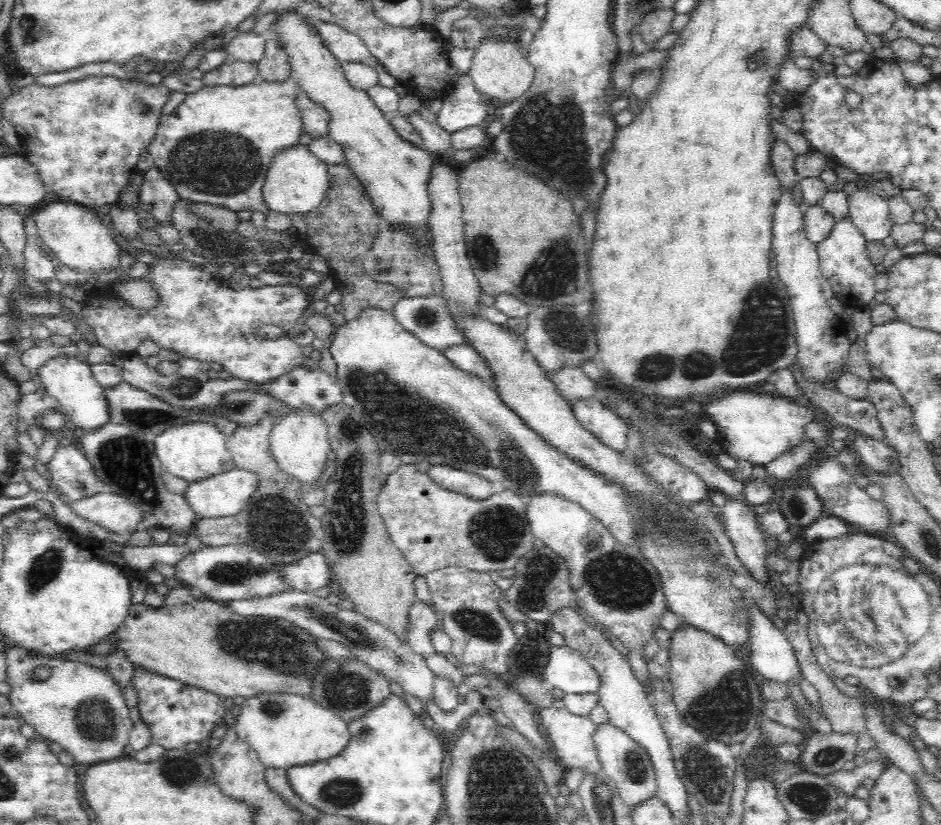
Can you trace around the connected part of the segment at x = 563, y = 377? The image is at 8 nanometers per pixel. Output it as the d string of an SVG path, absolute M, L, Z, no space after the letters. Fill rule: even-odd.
M566 367L555 370L555 373L550 378L556 385L556 391L569 403L578 402L580 400L588 400L588 398L595 398L598 384L592 381L581 368Z

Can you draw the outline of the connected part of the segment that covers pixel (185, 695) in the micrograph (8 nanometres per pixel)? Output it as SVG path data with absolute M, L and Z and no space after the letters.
M135 666L131 681L138 694L140 720L148 725L152 733L152 743L160 744L168 750L192 748L210 737L216 726L224 725L225 698Z

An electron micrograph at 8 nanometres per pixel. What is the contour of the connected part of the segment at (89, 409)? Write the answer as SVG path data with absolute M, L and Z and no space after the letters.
M58 356L50 360L35 373L35 379L62 407L64 413L70 418L70 428L78 426L84 430L99 429L109 420L108 401L104 395L104 388L94 379L93 373L87 364L79 362L75 357L65 358Z

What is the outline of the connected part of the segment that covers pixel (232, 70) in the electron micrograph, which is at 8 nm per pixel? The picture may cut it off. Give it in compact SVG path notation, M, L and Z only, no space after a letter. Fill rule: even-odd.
M228 60L218 68L204 73L203 86L244 86L258 80L257 64Z

